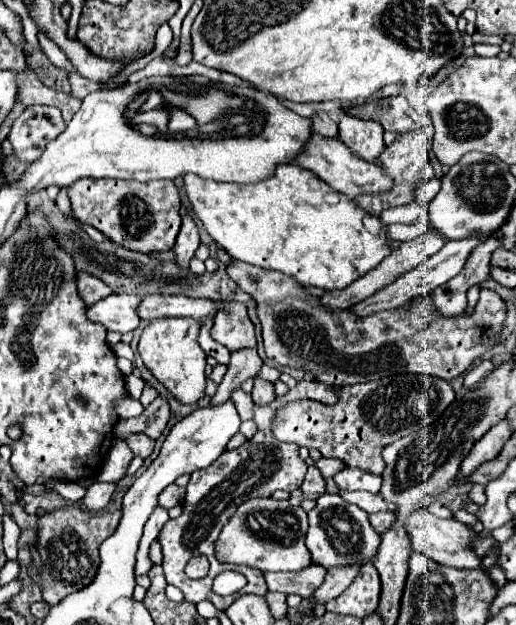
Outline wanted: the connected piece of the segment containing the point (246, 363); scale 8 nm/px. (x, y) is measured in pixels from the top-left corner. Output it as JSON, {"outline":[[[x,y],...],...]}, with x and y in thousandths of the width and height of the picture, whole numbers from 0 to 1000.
{"outline":[[[477,560],[477,563],[450,563],[442,595],[434,598],[430,614],[422,618],[422,627],[407,640],[407,650],[426,650],[438,640],[446,640],[446,630],[469,618],[473,608],[488,605],[508,586],[508,573],[500,570],[496,560]]]}

